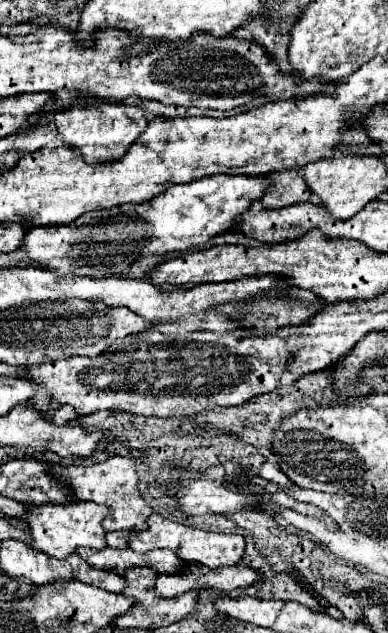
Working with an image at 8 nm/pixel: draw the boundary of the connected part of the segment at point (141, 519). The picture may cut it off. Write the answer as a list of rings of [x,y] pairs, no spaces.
[[[111,456],[105,462],[93,466],[59,466],[55,464],[51,472],[57,478],[65,478],[67,484],[73,488],[77,500],[89,500],[95,504],[111,506],[113,512],[105,518],[105,530],[131,530],[141,532],[147,530],[147,520],[153,514],[153,508],[143,498],[139,490],[139,474],[135,470],[135,460],[123,456]]]

